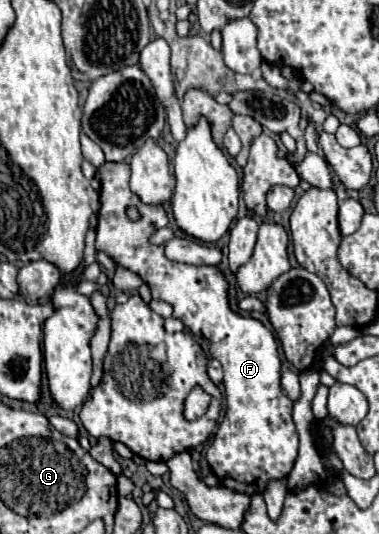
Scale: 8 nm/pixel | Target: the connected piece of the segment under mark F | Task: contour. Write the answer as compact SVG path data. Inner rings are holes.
M104 163L102 171L102 193L100 193L100 211L98 211L98 229L96 229L96 249L104 251L108 257L116 261L116 265L126 267L130 271L136 271L144 283L152 291L152 299L162 299L174 307L174 317L178 317L184 327L188 327L192 333L196 329L202 333L202 337L208 341L210 353L214 359L222 363L224 369L224 393L226 393L226 417L218 427L218 433L214 437L214 443L206 451L206 461L212 469L212 473L218 477L218 481L236 491L236 493L264 493L268 487L268 481L284 479L288 477L290 469L294 467L294 461L298 457L298 431L292 421L292 401L284 395L280 387L280 369L282 361L278 355L278 345L274 341L274 335L270 329L266 329L256 319L246 319L238 313L234 313L228 307L228 283L224 275L218 271L218 267L196 267L186 263L176 263L166 259L162 245L152 245L148 241L150 233L158 227L166 227L168 217L164 213L162 205L150 207L142 205L138 197L128 187L128 173L130 167L126 163ZM134 205L140 213L140 219L128 217L128 207Z

